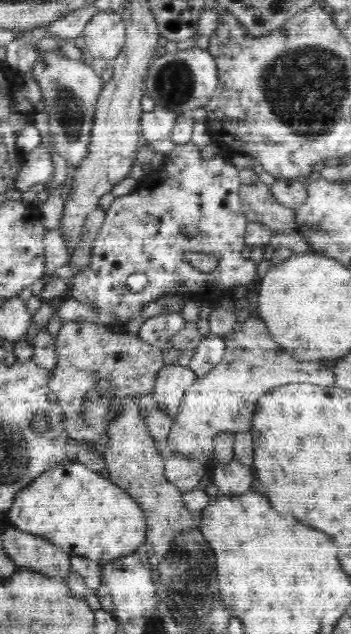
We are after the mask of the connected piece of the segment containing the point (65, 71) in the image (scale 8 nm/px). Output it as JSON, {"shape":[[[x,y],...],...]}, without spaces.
{"shape":[[[58,50],[38,51],[32,75],[41,89],[42,102],[49,115],[50,141],[55,152],[65,159],[70,170],[75,169],[89,153],[96,101],[104,82],[91,65],[69,59]]]}

